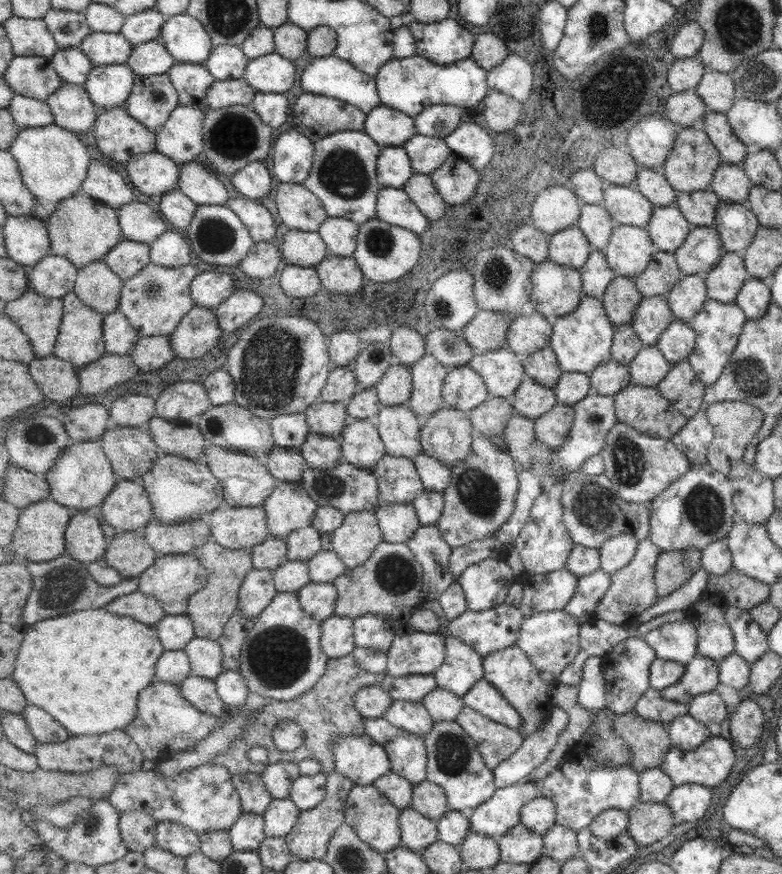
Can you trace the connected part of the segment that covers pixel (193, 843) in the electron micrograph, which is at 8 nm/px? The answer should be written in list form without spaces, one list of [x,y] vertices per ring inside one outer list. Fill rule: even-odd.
[[[160,822],[156,845],[179,857],[191,857],[202,851],[201,836],[182,823]]]

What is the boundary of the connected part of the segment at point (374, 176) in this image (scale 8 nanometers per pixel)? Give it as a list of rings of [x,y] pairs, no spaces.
[[[345,130],[316,140],[314,149],[314,169],[311,170],[304,185],[322,200],[323,208],[328,212],[328,216],[348,218],[359,224],[377,218],[378,196],[383,187],[378,179],[378,158],[384,146],[375,142],[375,139],[371,138],[366,131]]]

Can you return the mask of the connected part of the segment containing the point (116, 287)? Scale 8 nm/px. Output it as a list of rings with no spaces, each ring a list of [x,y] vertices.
[[[102,260],[78,269],[74,293],[87,306],[106,315],[118,310],[123,287],[122,278]]]

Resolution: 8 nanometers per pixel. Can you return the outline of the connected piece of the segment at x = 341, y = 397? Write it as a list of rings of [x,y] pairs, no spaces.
[[[338,367],[331,372],[327,387],[323,390],[322,402],[348,403],[358,393],[361,386],[352,367]]]

